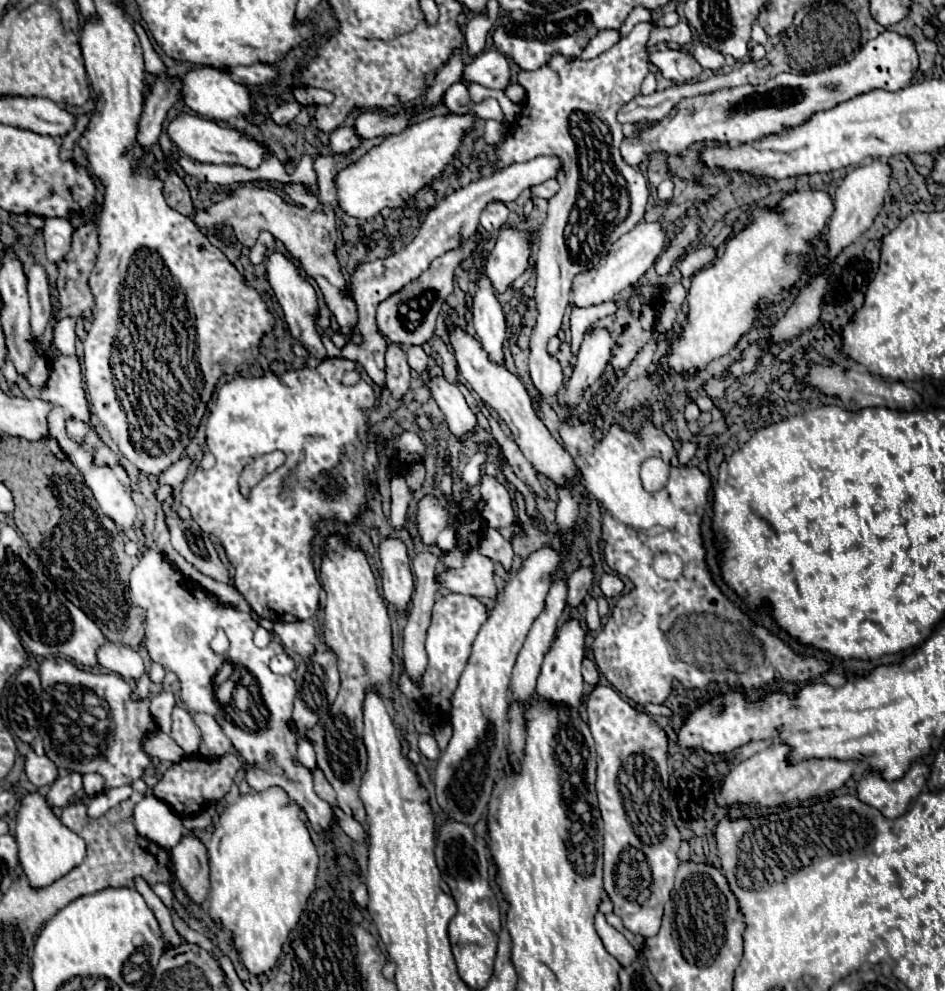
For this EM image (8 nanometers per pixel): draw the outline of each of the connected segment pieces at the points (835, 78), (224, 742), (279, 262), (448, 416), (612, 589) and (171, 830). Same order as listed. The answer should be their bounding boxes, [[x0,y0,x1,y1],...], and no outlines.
[[621,30,919,166],[193,714,233,756],[267,252,325,358],[429,376,477,442],[599,574,623,598],[133,796,183,850]]

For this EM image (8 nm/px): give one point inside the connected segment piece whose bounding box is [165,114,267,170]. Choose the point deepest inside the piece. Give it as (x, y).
(203, 140)

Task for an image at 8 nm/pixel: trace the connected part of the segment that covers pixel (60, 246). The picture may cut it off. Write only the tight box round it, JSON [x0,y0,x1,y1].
[43,218,73,264]

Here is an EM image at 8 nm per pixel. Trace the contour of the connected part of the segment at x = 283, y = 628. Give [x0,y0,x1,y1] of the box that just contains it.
[273,622,317,656]

